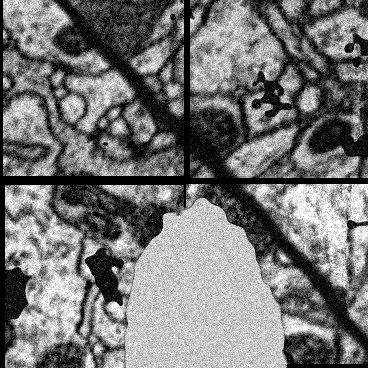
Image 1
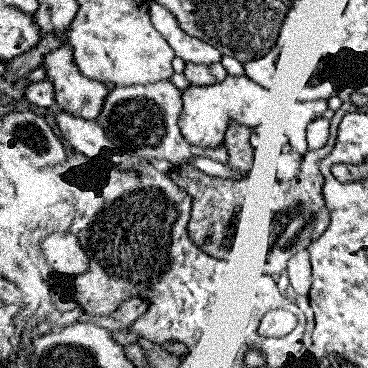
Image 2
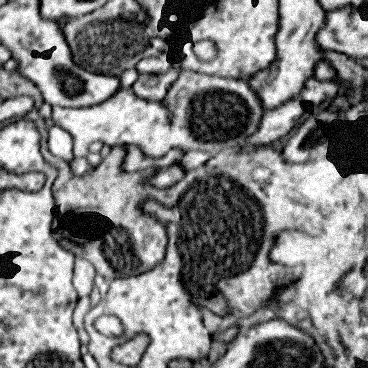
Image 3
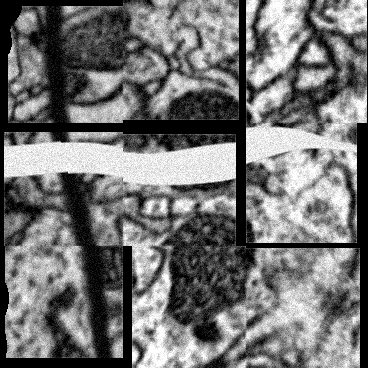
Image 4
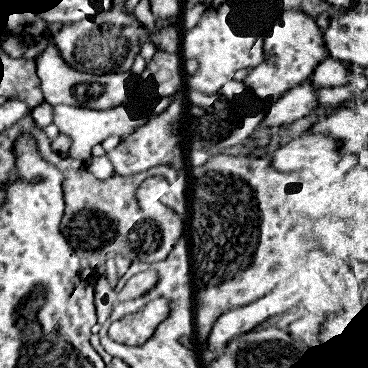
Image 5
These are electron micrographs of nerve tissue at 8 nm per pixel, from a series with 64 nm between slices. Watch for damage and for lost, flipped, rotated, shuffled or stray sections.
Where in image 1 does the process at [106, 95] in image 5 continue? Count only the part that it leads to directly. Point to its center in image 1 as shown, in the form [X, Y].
[46, 19]

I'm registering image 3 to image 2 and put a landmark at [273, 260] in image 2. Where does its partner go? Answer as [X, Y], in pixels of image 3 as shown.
[109, 265]

